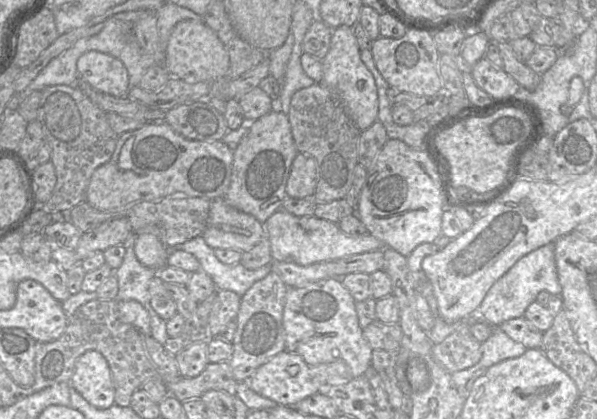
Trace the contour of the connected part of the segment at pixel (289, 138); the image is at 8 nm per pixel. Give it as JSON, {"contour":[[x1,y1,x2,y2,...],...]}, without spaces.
{"contour":[[271,111,258,118,233,150,232,179,223,199,232,207,264,223,282,209,283,202,289,196,286,185,298,153,285,112]]}

